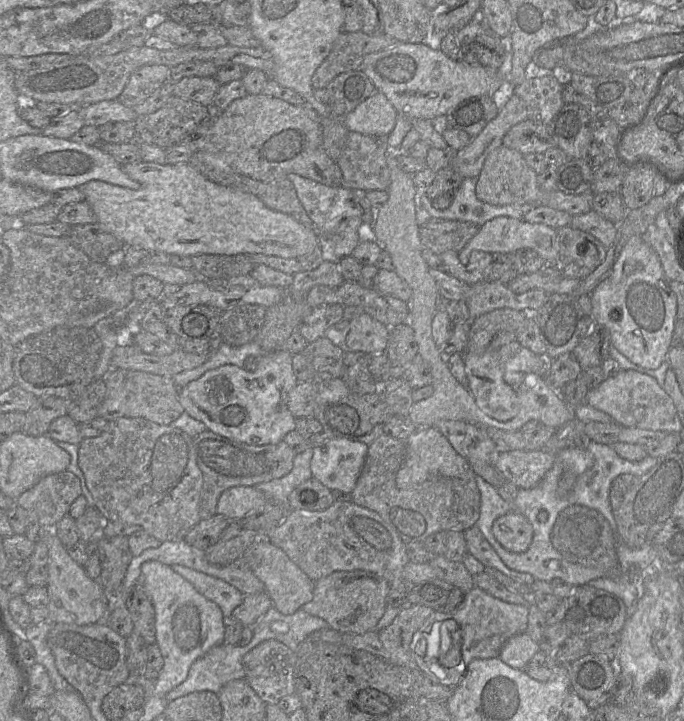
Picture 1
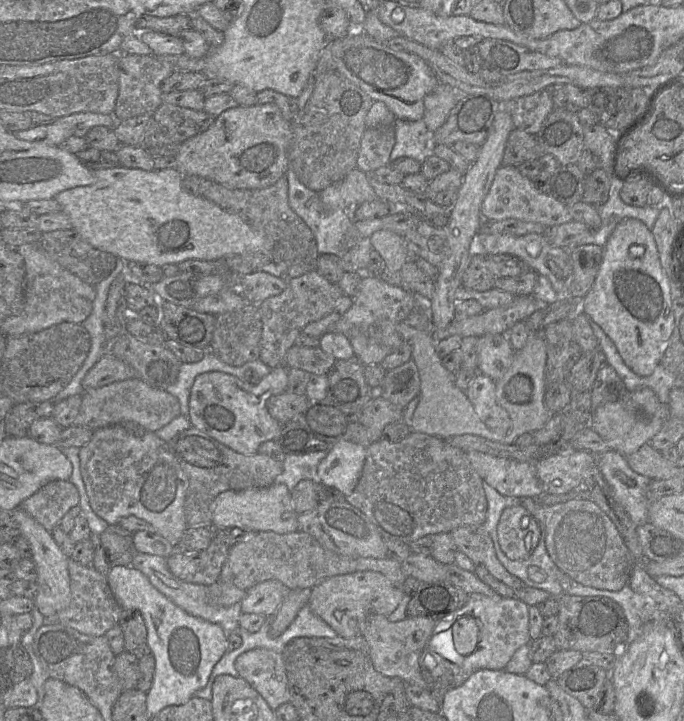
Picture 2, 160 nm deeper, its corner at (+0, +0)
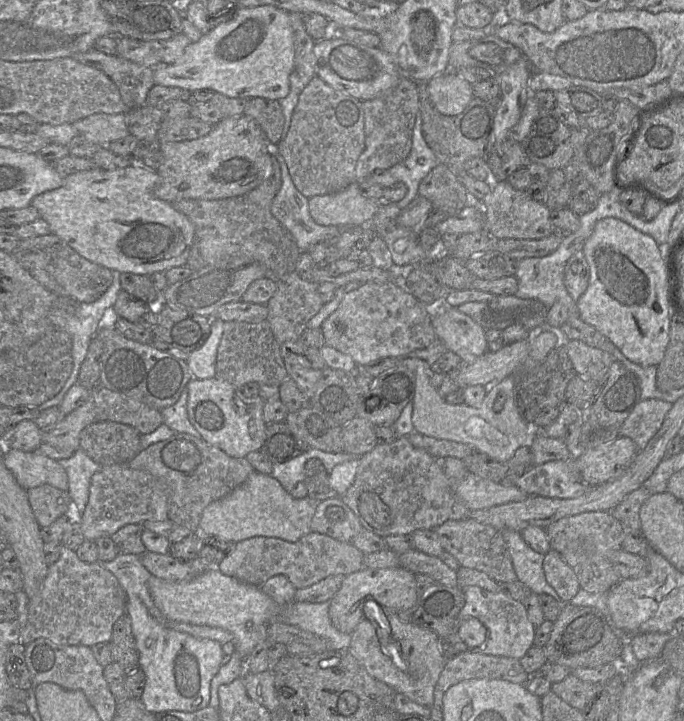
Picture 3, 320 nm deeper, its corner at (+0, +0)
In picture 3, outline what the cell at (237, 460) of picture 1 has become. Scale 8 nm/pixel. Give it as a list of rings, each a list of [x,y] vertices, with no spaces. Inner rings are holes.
[[[175,433],[167,440],[142,449],[127,465],[130,468],[152,474],[166,485],[168,518],[192,532],[199,532],[202,513],[210,503],[230,494],[255,471],[246,457],[231,457],[220,448],[206,442],[202,437],[195,437],[187,433]]]

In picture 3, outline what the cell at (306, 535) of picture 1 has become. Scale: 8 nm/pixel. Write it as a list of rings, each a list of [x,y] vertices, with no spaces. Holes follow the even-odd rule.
[[[340,496],[320,501],[311,520],[311,531],[343,542],[352,542],[363,529],[358,517]]]

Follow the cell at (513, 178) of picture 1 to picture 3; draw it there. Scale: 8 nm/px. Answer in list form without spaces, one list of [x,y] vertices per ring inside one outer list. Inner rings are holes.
[[[507,180],[494,182],[490,193],[482,202],[485,231],[498,239],[542,239],[554,233],[550,209],[533,200],[526,191],[513,188]]]

